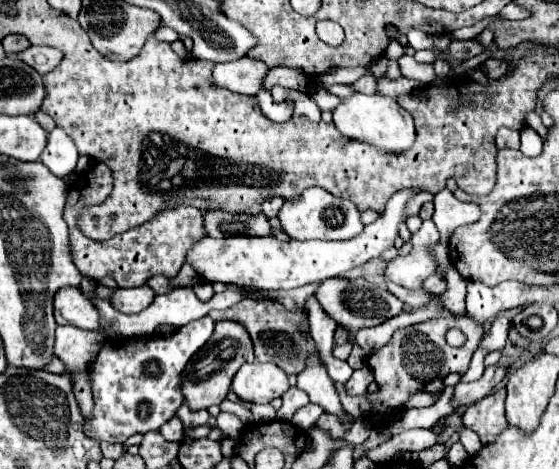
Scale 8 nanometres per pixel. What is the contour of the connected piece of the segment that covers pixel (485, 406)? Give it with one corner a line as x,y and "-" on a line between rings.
497,389
489,393
485,399
469,405
461,415
463,425
475,431
483,445
495,441
495,437
507,427
505,415
505,389

